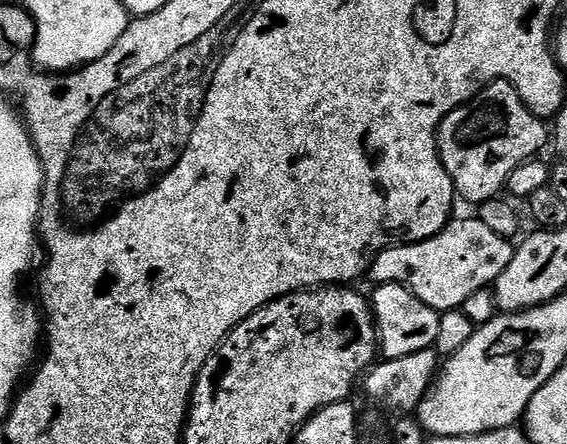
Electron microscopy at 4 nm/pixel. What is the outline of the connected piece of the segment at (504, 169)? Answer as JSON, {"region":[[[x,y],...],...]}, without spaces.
{"region":[[[494,80],[482,90],[473,100],[468,100],[459,106],[437,130],[437,150],[453,183],[453,191],[458,197],[470,200],[473,206],[480,206],[484,200],[492,200],[502,195],[503,189],[508,185],[511,174],[520,164],[540,157],[541,151],[551,140],[551,132],[546,121],[536,116],[519,98],[515,86],[505,80]]]}

